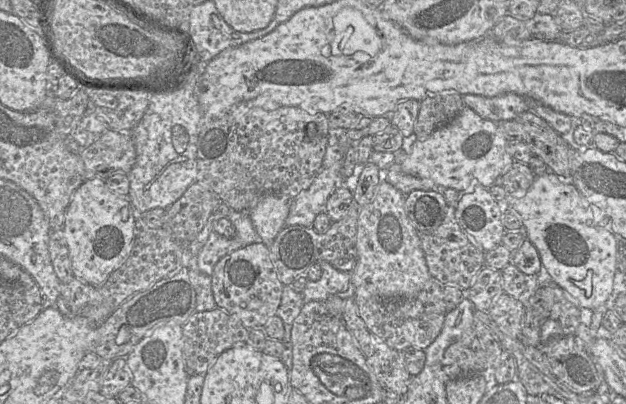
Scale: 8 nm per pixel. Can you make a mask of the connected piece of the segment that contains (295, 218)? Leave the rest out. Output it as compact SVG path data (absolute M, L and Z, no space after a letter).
M329 127L328 135L321 169L312 184L291 199L286 226L312 227L316 216L325 211L326 203L333 191L339 185L344 185L341 174L344 152L339 145L341 137L336 137L332 127Z

